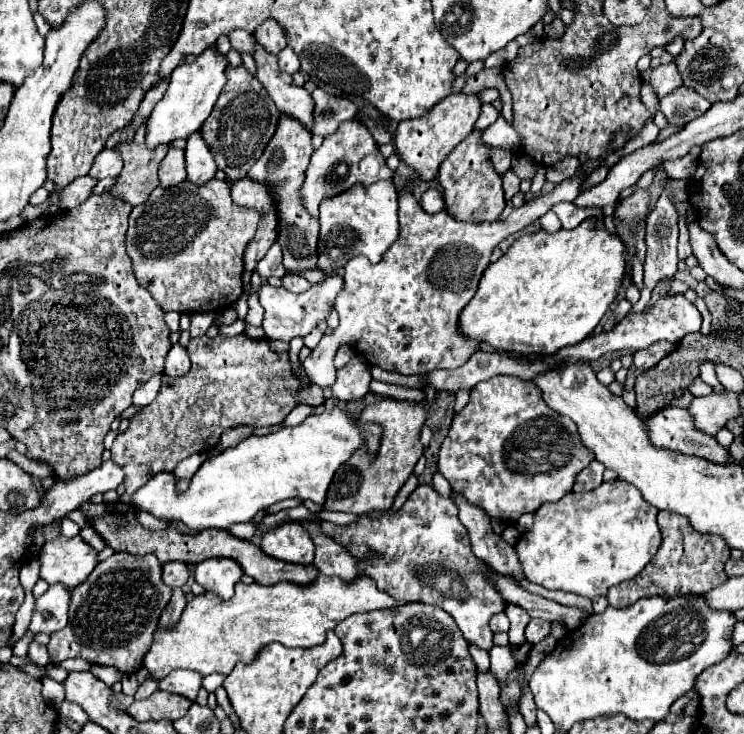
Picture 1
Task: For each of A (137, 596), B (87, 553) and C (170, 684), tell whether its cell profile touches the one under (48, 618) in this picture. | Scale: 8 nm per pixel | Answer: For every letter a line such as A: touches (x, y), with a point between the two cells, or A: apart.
A: touches (67, 615)
B: touches (62, 585)
C: apart

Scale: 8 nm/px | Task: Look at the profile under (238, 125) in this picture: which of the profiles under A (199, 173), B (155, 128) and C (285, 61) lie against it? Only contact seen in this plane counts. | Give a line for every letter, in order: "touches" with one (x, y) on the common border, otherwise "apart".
A: touches (208, 149)
B: touches (217, 99)
C: apart

